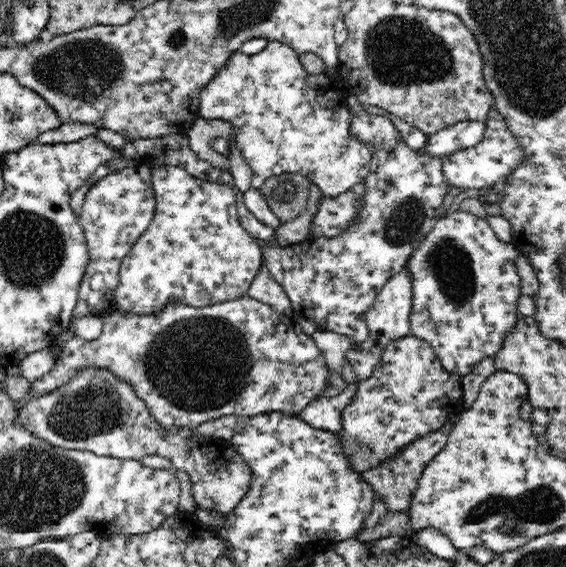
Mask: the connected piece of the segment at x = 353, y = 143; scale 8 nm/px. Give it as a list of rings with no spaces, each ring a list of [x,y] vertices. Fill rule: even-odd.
[[[269,40],[267,47],[259,53],[247,55],[237,51],[228,59],[199,95],[200,117],[222,119],[232,125],[234,145],[253,170],[251,188],[260,189],[272,175],[301,173],[310,183],[319,186],[323,195],[337,197],[363,184],[371,171],[373,153],[372,145],[355,140],[353,133],[350,133],[346,93],[341,91],[341,83],[337,83],[333,73],[310,74],[305,71],[298,53],[292,47]]]

